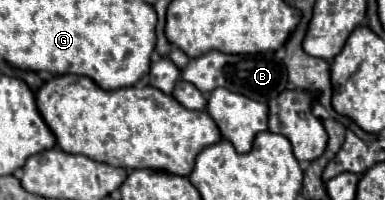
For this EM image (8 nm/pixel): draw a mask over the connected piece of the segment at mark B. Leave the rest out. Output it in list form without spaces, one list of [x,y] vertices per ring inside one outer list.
[[[211,50],[203,56],[193,58],[181,72],[185,82],[191,82],[197,86],[203,94],[209,94],[211,90],[223,86],[237,94],[247,94],[249,98],[255,98],[259,102],[269,102],[271,98],[279,96],[287,88],[287,70],[281,60],[277,60],[273,54],[255,54],[255,56],[233,56],[223,54],[217,50]]]

